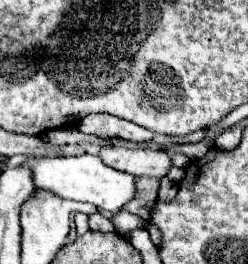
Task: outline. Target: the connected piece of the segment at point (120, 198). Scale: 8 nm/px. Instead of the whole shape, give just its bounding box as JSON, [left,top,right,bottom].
[23,155,135,213]

